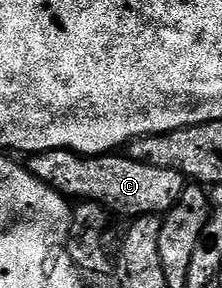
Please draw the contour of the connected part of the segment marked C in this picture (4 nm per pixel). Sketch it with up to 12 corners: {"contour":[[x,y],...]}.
{"contour":[[32,153],[25,168],[64,198],[128,218],[163,215],[185,178],[126,155]]}

